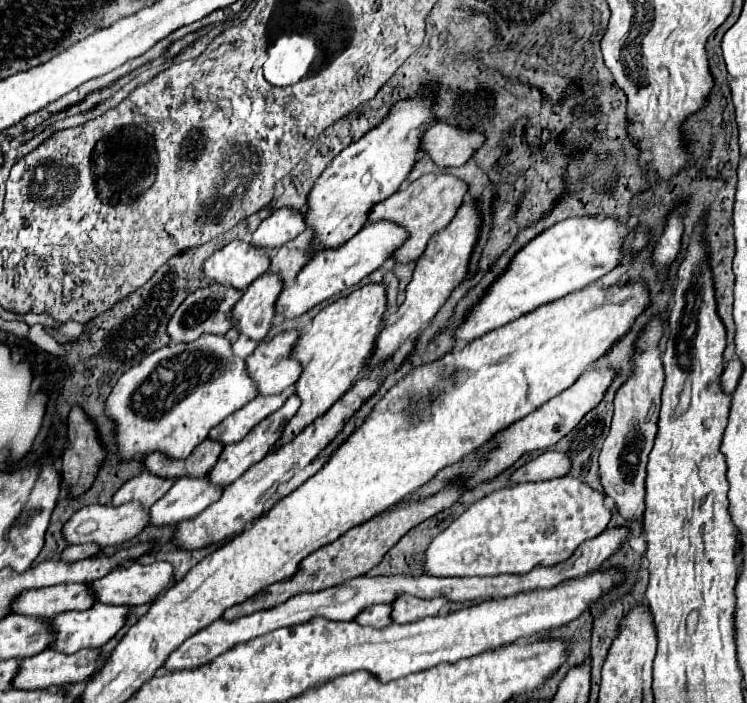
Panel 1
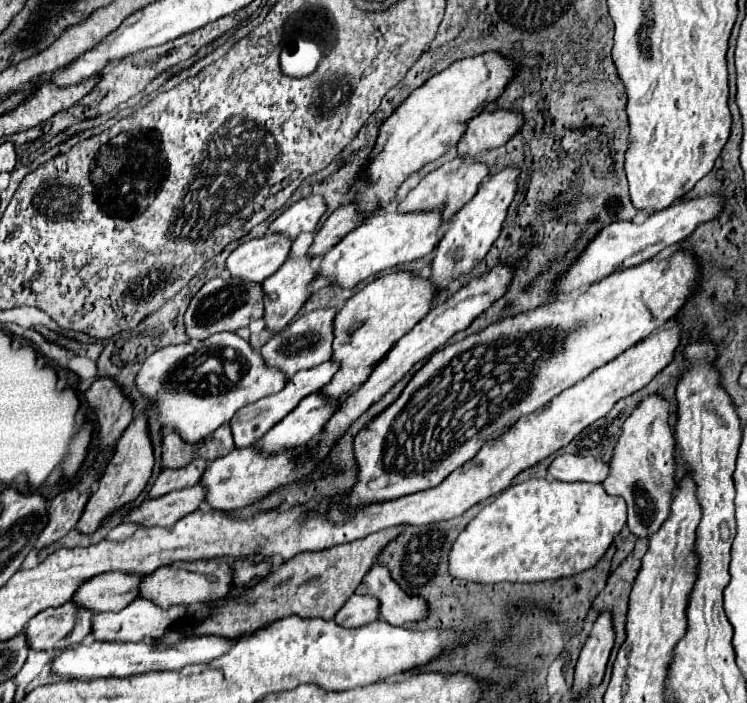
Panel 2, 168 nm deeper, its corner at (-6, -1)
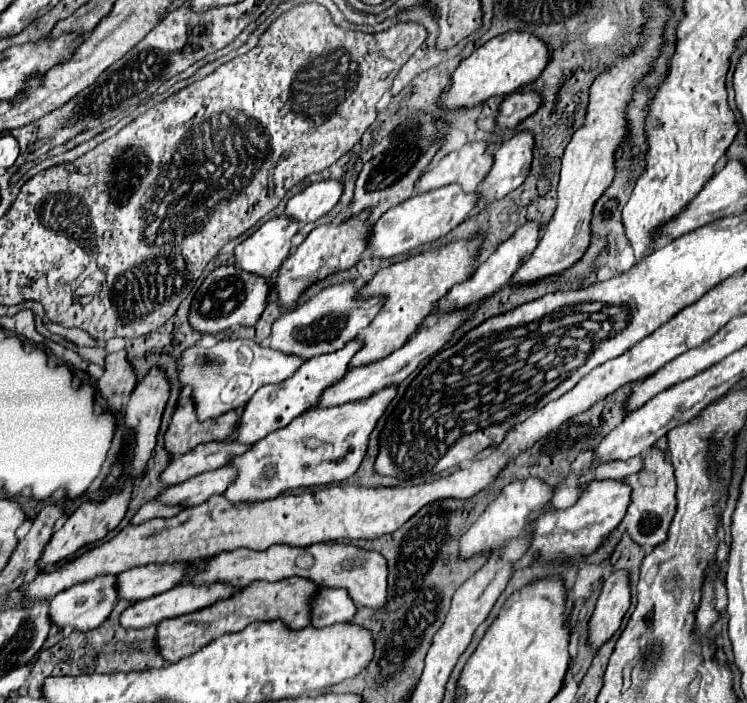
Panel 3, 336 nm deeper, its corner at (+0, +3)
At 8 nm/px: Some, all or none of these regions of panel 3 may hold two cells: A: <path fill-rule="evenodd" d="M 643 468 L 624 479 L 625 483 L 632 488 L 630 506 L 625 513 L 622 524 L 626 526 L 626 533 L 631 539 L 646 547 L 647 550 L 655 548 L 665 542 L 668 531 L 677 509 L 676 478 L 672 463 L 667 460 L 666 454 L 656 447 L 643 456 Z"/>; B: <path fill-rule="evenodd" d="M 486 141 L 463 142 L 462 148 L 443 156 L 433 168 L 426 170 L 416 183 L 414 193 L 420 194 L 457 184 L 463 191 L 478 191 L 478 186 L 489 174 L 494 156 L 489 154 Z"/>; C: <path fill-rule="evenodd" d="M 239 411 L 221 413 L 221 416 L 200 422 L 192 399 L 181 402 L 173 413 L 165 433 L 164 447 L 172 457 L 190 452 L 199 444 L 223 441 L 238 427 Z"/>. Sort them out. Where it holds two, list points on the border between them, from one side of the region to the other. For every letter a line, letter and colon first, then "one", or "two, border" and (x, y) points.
A: one
B: one
C: one

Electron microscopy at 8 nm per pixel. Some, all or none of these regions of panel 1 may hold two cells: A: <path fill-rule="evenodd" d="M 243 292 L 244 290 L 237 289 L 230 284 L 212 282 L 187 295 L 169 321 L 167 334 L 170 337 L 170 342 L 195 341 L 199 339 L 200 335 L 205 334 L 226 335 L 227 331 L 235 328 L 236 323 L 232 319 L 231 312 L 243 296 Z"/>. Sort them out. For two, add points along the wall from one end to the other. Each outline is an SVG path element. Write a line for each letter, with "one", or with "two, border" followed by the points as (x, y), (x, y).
A: one

